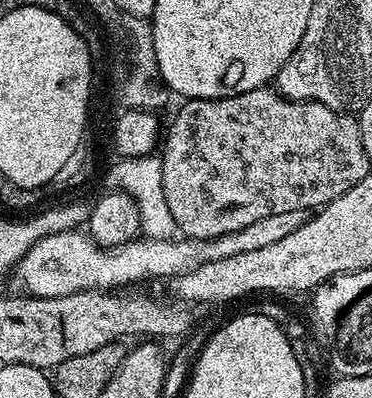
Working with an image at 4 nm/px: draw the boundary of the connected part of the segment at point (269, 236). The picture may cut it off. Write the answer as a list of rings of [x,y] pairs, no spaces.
[[[285,210],[281,214],[269,214],[269,218],[260,218],[245,230],[237,230],[221,238],[212,240],[136,238],[110,250],[95,243],[83,230],[54,232],[38,240],[20,258],[17,277],[19,276],[19,284],[23,287],[20,289],[28,296],[57,298],[94,288],[119,290],[122,289],[119,288],[122,284],[135,284],[138,280],[151,280],[154,276],[174,278],[180,272],[192,272],[197,266],[205,266],[205,262],[217,262],[233,254],[249,254],[249,250],[262,250],[264,246],[273,246],[273,242],[281,242],[281,238],[293,234],[293,230],[300,228],[308,218],[308,210]]]

